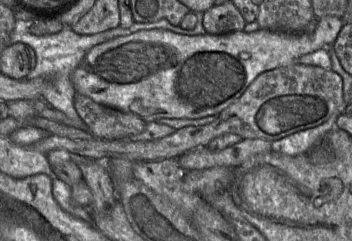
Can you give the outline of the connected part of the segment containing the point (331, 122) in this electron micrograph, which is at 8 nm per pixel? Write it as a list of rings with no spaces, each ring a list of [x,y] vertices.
[[[332,116],[328,121],[318,127],[303,130],[291,134],[282,139],[271,141],[272,150],[289,156],[302,154],[317,144],[336,125],[336,117]]]

